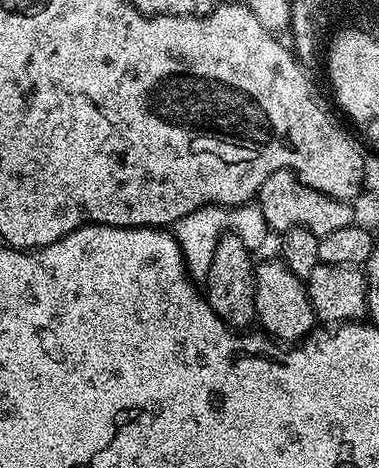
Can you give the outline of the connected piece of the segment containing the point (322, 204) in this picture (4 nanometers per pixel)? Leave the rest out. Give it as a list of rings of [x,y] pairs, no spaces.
[[[287,168],[270,172],[270,176],[266,176],[258,195],[258,205],[266,216],[269,231],[272,232],[283,232],[301,226],[321,238],[337,228],[346,228],[357,221],[355,205],[352,202],[343,202],[310,188],[302,179],[296,177],[294,171]]]

